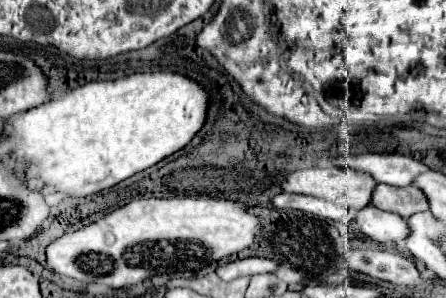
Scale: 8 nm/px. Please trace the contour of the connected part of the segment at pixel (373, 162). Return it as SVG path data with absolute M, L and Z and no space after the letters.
M358 155L358 157L334 157L330 165L338 167L352 167L356 171L364 171L372 175L378 183L388 183L396 187L406 187L414 183L418 173L426 173L426 165L414 161L412 157L404 155Z

